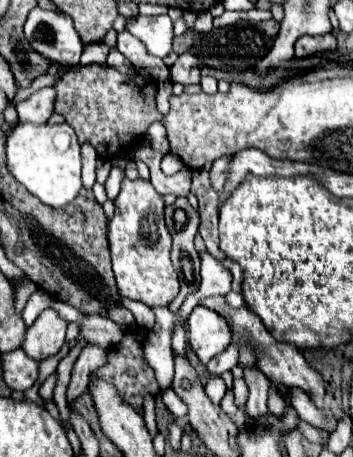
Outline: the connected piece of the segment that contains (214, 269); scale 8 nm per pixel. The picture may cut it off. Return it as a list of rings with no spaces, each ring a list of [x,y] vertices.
[[[200,252],[200,262],[202,262],[202,268],[200,268],[202,280],[200,280],[198,290],[192,292],[182,304],[182,310],[180,310],[182,320],[200,304],[200,300],[208,296],[226,296],[232,290],[230,288],[232,272],[224,268],[210,252]]]

